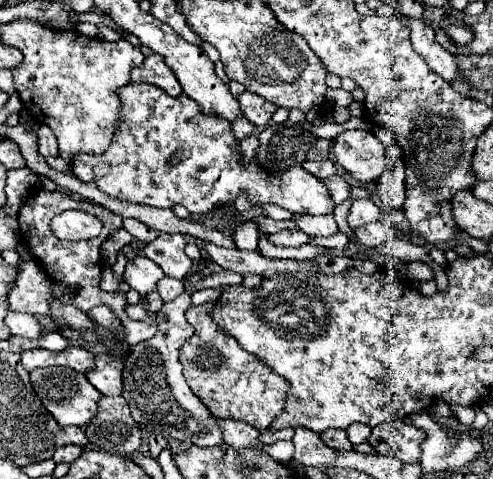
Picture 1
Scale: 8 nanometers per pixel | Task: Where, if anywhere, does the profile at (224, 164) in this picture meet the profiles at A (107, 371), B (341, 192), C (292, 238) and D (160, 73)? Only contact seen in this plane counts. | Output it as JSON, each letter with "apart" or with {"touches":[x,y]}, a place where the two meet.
{"A":"apart","B":{"touches":[328,192]},"C":"apart","D":{"touches":[157,87]}}

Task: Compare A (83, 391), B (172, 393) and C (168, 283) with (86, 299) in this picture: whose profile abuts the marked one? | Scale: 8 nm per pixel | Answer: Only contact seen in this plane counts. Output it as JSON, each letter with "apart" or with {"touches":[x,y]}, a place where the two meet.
{"A":"apart","B":{"touches":[149,338]},"C":"apart"}

